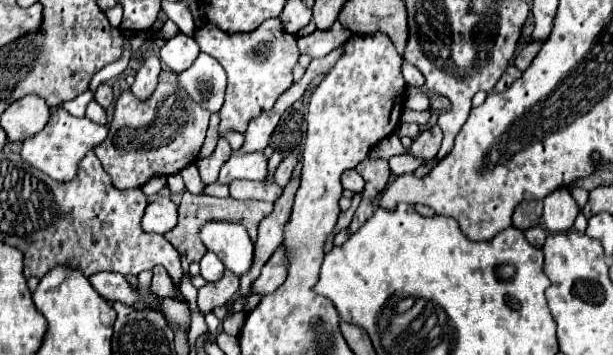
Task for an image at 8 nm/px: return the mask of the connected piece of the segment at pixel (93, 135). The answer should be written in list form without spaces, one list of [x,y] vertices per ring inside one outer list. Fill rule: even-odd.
[[[54,107],[46,127],[22,143],[22,159],[56,181],[70,181],[78,175],[78,165],[88,151],[108,137],[108,127],[92,123],[88,117],[74,117],[64,107]]]

